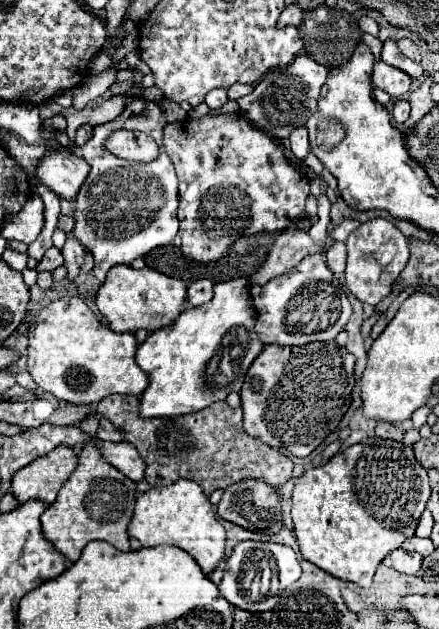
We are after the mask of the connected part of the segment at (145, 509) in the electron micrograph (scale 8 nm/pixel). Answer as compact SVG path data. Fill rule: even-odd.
M180 478L170 486L156 486L144 492L134 504L134 514L128 524L128 536L140 540L142 546L180 546L200 564L206 574L210 574L218 566L220 558L224 556L226 544L226 532L216 520L216 512L208 496L196 482L186 478Z

